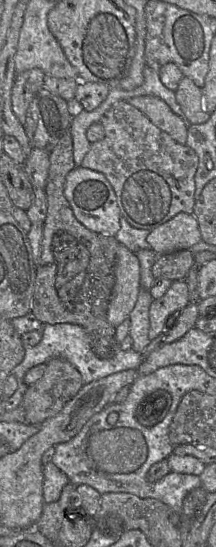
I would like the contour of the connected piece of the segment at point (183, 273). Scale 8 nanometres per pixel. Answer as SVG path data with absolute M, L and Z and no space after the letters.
M189 249L159 255L152 267L155 279L184 280L195 265L195 255Z

